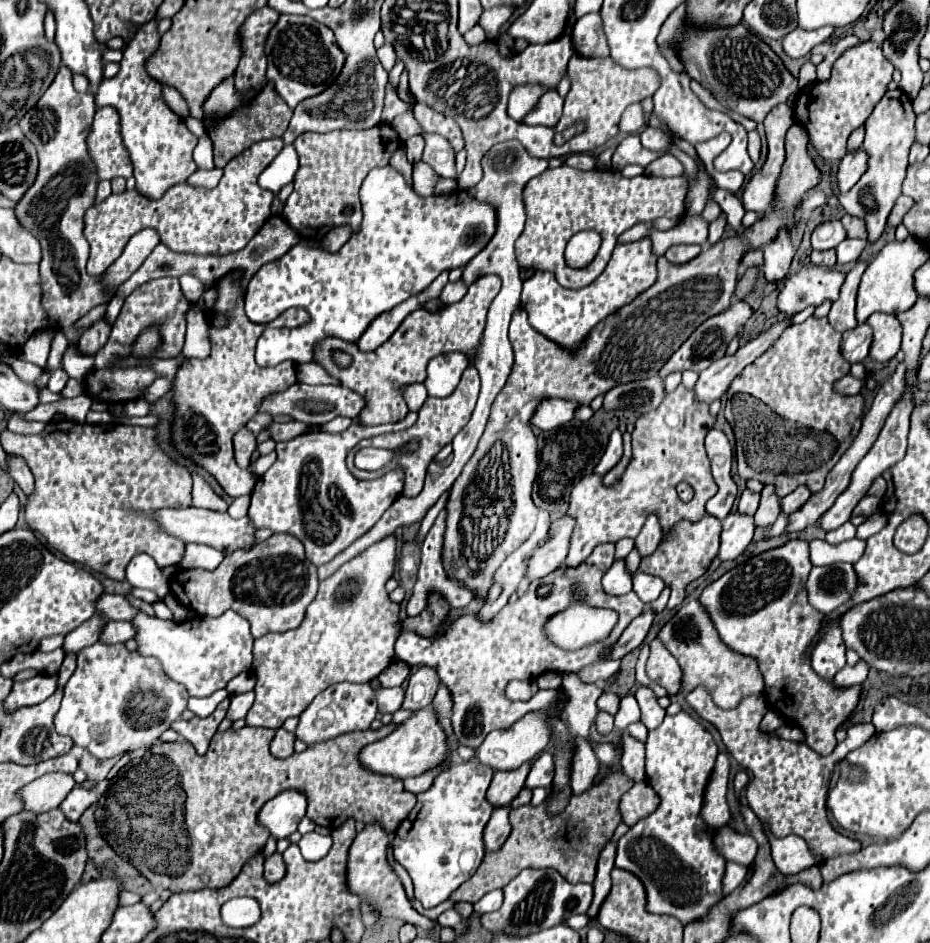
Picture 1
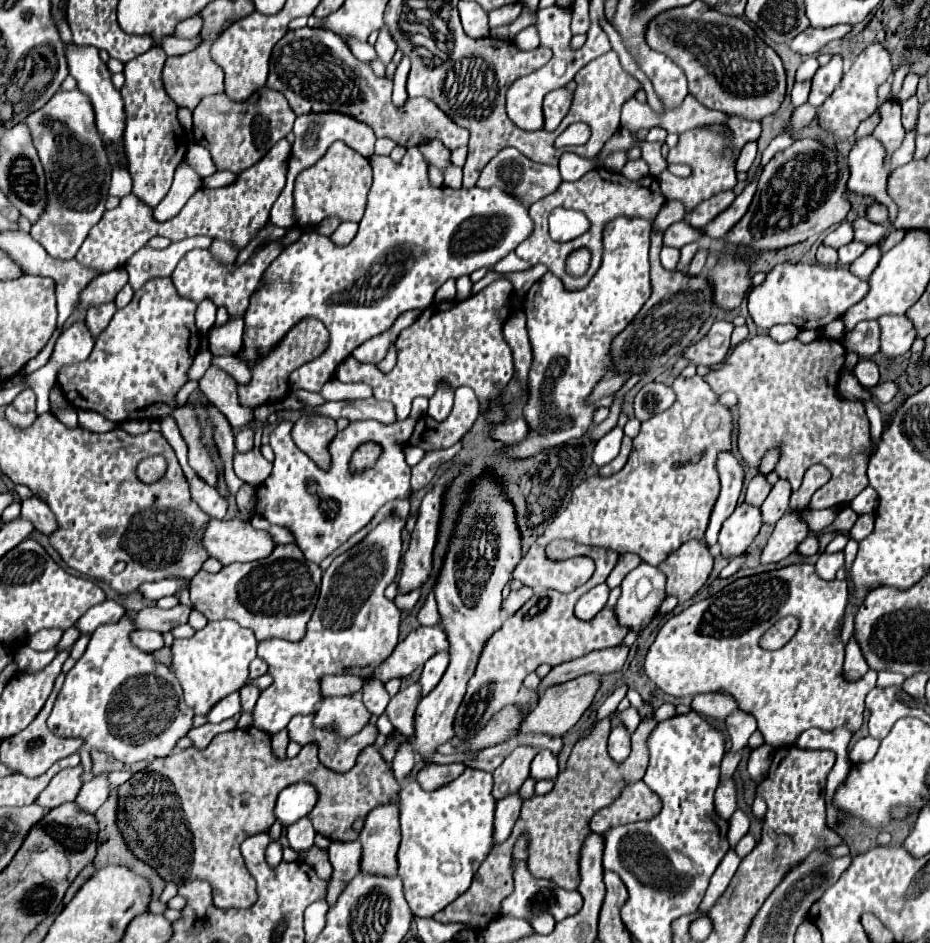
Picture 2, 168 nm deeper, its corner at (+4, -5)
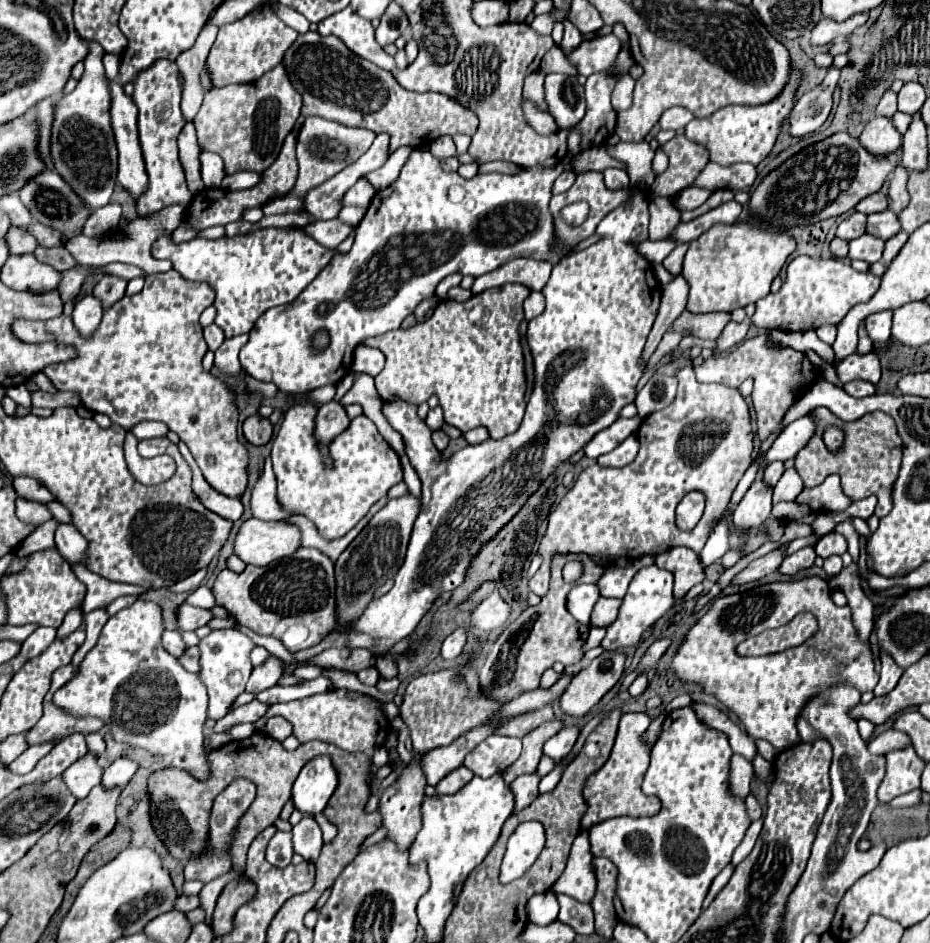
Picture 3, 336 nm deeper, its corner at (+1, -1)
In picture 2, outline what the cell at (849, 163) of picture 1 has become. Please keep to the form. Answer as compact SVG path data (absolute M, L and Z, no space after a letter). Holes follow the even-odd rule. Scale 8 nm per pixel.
M867 136L853 144L847 164L849 164L849 180L847 190L863 196L873 196L877 202L885 204L889 210L889 220L894 222L898 208L889 198L885 186L889 172L883 166L883 146L875 142L875 138Z

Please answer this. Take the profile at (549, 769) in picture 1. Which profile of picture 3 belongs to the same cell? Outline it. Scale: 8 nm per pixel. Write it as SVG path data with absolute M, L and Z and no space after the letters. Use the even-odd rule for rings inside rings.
M564 726L556 736L552 736L544 744L544 754L550 756L550 758L554 758L556 762L560 762L564 756L570 754L570 750L576 744L580 732L582 732L580 726Z

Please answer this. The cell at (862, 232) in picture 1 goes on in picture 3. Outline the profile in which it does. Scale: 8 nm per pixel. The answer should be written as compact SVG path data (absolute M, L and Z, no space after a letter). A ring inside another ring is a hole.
M886 208L884 212L878 214L870 214L868 216L868 228L866 232L880 236L884 240L892 238L894 234L900 232L900 222L898 222L898 214L892 208Z

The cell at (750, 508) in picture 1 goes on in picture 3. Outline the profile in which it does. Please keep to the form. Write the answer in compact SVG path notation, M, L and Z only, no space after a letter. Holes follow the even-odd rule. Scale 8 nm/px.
M772 462L770 466L766 466L764 470L764 480L770 484L770 486L776 486L776 482L780 480L782 472L784 472L784 462Z

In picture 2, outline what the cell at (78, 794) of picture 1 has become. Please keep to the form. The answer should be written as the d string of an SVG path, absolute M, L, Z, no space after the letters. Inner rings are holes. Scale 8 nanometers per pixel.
M107 774L95 776L93 780L89 780L89 782L83 784L81 792L79 792L77 798L75 798L75 804L77 804L81 810L93 814L93 812L107 800L107 796L109 796L109 784L107 784L107 778L105 778L105 776L107 776Z

